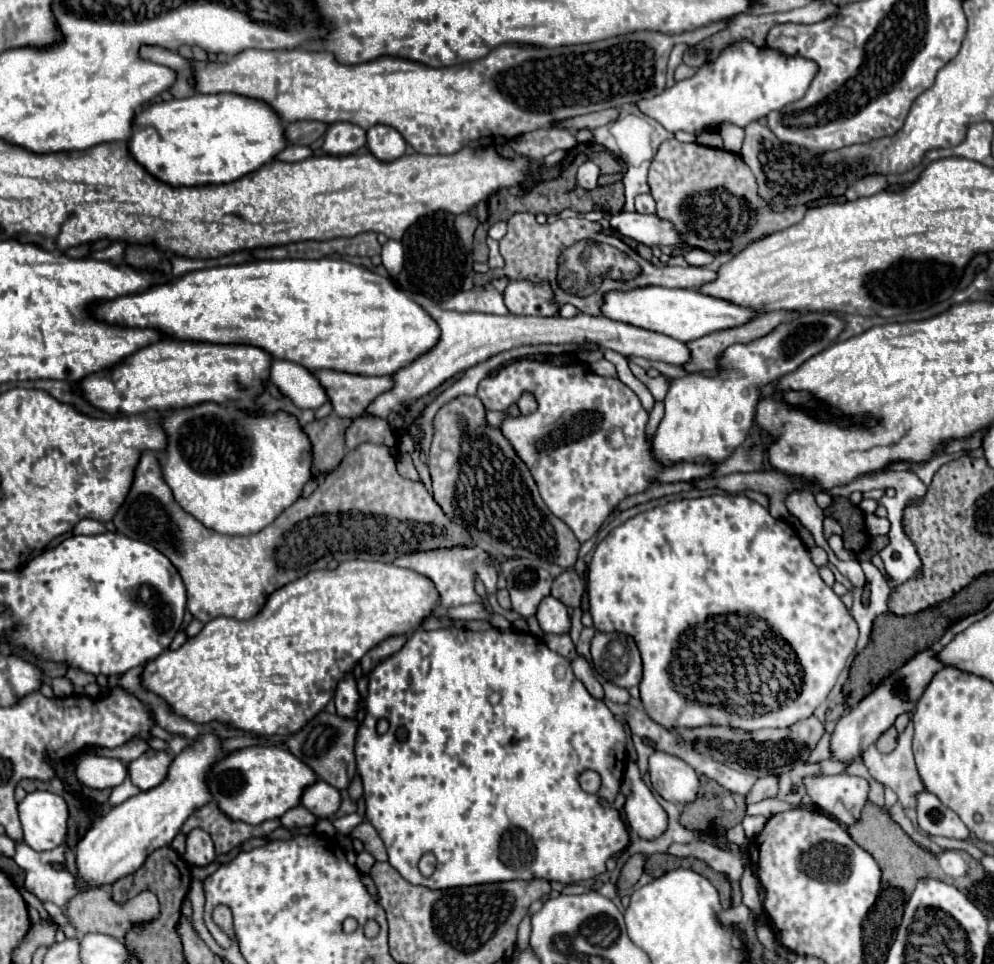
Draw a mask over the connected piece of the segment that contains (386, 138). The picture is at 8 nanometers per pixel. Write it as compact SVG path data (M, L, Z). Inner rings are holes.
M378 124L378 126L372 126L368 132L368 150L380 160L380 162L392 162L392 160L398 160L400 156L404 156L406 152L406 142L404 138L400 136L398 130L394 130L392 126L384 126L384 124Z

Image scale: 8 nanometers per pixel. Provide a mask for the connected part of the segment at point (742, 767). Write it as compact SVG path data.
M810 716L788 728L764 728L764 730L756 730L756 732L732 730L726 726L670 728L670 732L674 732L678 738L682 738L696 752L702 752L704 756L710 756L712 760L722 762L722 764L734 764L730 768L734 768L738 772L752 774L752 776L768 776L784 766L794 766L798 762L806 762L824 734L824 724L818 718Z

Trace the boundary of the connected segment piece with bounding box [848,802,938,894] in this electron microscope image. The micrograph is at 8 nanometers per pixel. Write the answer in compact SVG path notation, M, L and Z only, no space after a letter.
M866 804L862 810L862 816L856 824L848 826L850 838L864 848L872 858L876 858L876 864L882 870L882 886L886 888L896 888L900 892L912 892L916 882L926 876L934 876L934 868L938 866L936 856L930 852L924 852L882 808L874 804Z

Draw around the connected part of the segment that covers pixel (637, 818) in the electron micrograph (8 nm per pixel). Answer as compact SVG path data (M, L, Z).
M628 764L624 770L624 784L630 786L630 790L622 790L626 794L624 814L630 824L630 828L646 840L652 840L660 836L666 830L666 812L650 792L650 788L642 782L640 772L636 764Z

